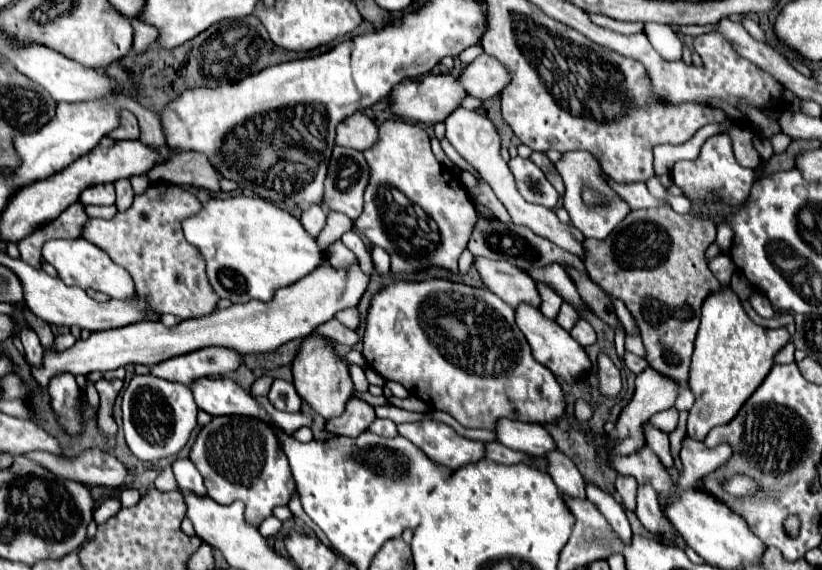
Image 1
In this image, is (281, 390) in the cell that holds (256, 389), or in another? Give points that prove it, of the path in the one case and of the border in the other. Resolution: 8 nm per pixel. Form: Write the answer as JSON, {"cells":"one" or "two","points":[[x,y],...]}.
{"cells":"two","points":[[267,396],[270,392],[273,380]]}

